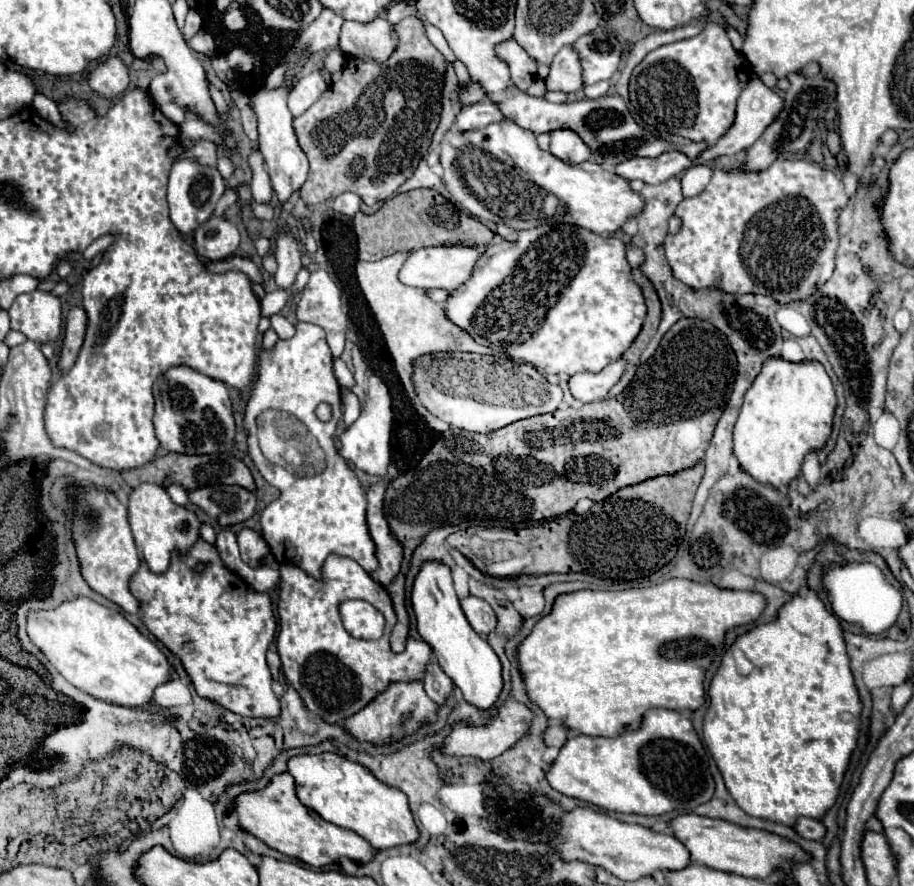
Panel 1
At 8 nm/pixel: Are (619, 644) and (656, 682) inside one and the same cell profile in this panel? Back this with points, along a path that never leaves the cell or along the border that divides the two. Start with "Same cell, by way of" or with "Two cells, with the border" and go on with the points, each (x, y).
Same cell, by way of (652, 667)

